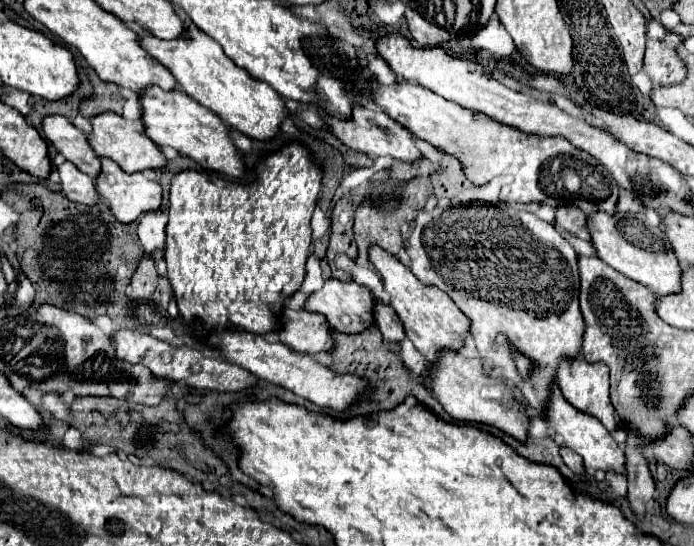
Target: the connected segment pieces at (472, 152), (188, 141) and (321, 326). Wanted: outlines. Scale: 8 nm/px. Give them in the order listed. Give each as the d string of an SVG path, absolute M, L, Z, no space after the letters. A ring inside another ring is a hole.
M398 81L398 87L372 83L374 103L380 105L392 119L410 129L418 139L428 141L432 147L440 149L446 155L452 155L460 161L466 179L474 185L486 185L494 177L502 175L506 185L502 187L500 201L504 203L546 203L558 207L560 203L568 203L582 209L586 217L598 211L614 213L616 211L616 193L618 189L610 189L614 185L612 175L590 155L578 151L570 141L562 137L540 137L522 133L510 125L502 125L490 119L484 113L474 113L470 109L460 107L458 103L446 101L424 87L414 87L408 81ZM564 171L576 171L582 179L580 193L570 197L564 187Z
M150 87L140 95L140 103L144 107L142 121L146 125L146 135L158 143L176 149L180 155L194 159L200 167L216 171L233 180L244 177L244 161L230 137L230 129L224 125L220 117L216 117L210 109L196 103L184 91L162 91L158 87Z
M284 309L284 327L278 333L280 341L300 353L328 353L334 349L332 327L326 323L326 317L310 311L292 311Z

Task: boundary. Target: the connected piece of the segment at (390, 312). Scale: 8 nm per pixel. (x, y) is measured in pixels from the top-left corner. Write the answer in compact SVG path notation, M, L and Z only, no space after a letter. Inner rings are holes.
M376 303L374 315L376 315L376 325L378 325L380 333L384 335L384 339L388 339L392 343L400 343L406 337L404 327L402 327L402 321L398 319L396 311L390 305Z

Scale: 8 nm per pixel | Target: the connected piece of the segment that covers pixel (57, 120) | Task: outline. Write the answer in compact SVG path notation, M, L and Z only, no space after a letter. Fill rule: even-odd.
M50 115L44 119L44 135L46 139L64 155L66 161L74 163L82 173L92 179L98 177L100 159L94 155L86 133L76 129L68 119L60 115Z

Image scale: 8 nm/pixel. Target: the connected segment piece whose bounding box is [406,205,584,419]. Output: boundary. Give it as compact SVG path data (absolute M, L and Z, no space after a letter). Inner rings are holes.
M438 205L432 211L424 209L416 217L408 243L410 247L406 253L412 259L412 273L422 283L434 285L448 293L450 299L470 317L470 331L480 357L490 363L500 377L520 389L528 407L536 413L536 417L544 419L560 361L576 359L582 351L584 319L578 307L578 253L572 249L572 245L554 229L554 225L510 205L456 205L444 209ZM500 333L508 337L508 343L496 343L496 335ZM512 349L530 357L534 363L534 369L526 379L522 379L516 369Z

